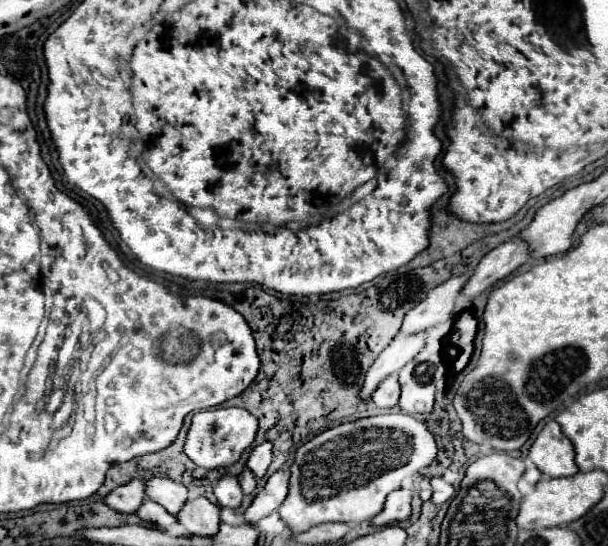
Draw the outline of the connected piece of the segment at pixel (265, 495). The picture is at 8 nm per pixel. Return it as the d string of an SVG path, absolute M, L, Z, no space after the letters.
M277 471L265 483L265 487L255 495L253 503L245 511L245 523L255 525L259 519L271 515L287 497L287 477L289 471Z

